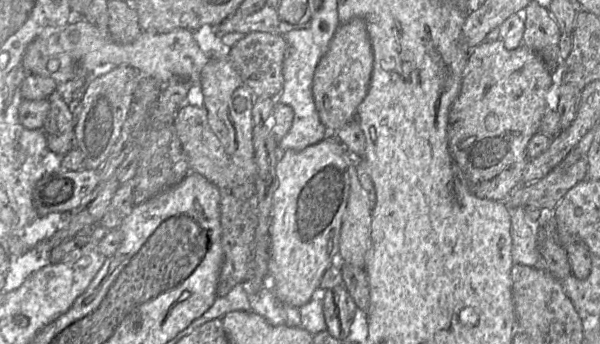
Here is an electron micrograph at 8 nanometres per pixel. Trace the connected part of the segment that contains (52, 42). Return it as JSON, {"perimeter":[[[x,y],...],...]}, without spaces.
{"perimeter":[[[81,19],[75,24],[45,31],[36,37],[24,53],[23,68],[27,75],[52,78],[57,85],[73,78],[75,65],[82,65],[90,74],[97,66],[105,63],[133,67],[139,72],[140,78],[154,77],[162,84],[166,84],[173,76],[187,79],[191,84],[199,84],[201,70],[208,60],[189,29],[176,28],[164,33],[142,31],[132,43],[119,44],[111,38],[109,31],[101,32]]]}

